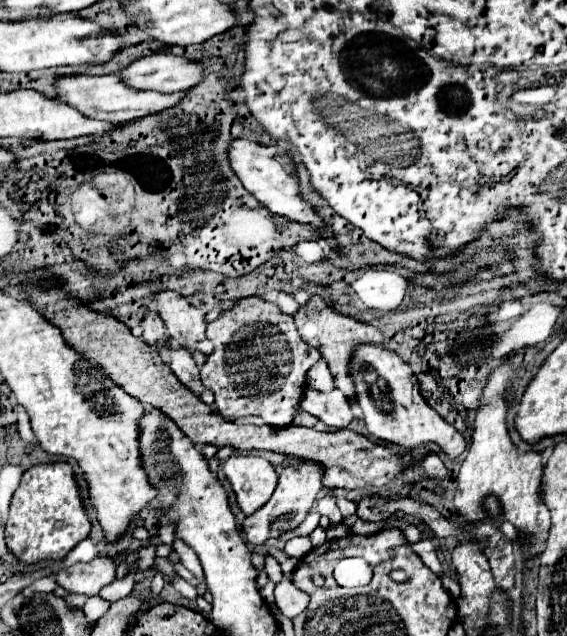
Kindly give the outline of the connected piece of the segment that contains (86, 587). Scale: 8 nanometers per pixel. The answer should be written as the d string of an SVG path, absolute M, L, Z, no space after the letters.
M102 556L90 562L80 562L70 568L62 568L54 580L58 586L72 594L96 596L106 584L116 580L116 562L114 558Z

